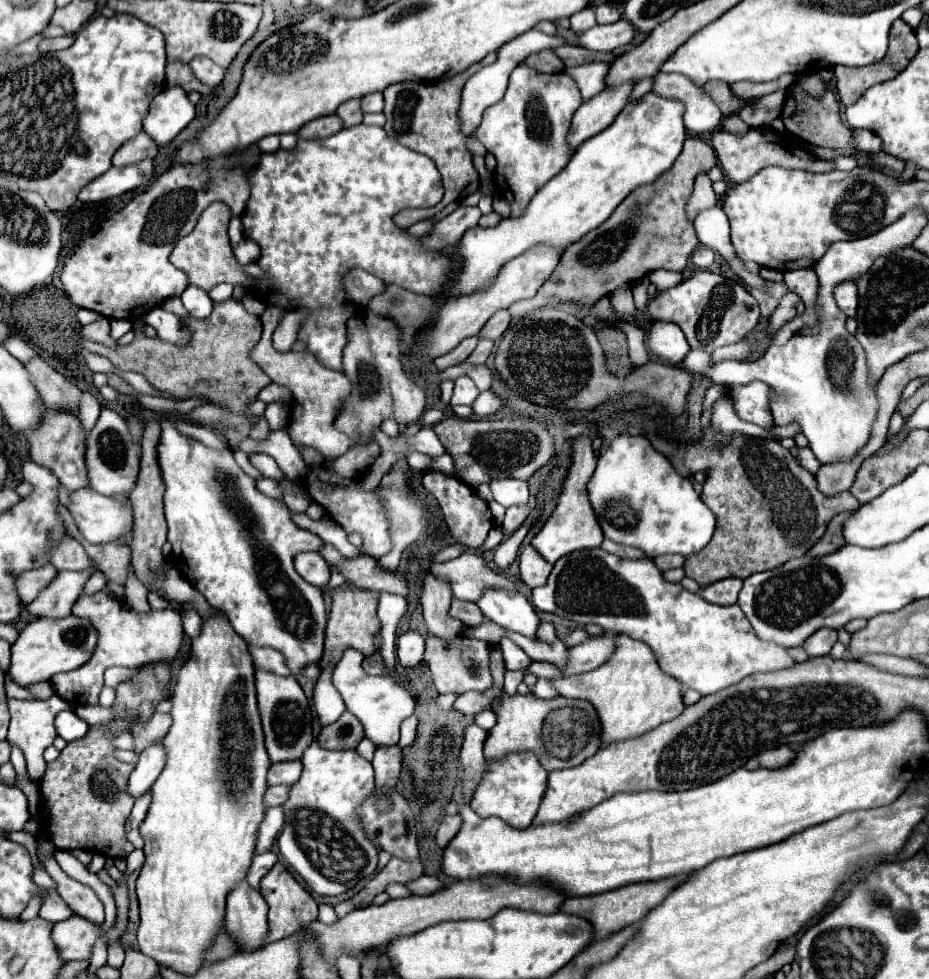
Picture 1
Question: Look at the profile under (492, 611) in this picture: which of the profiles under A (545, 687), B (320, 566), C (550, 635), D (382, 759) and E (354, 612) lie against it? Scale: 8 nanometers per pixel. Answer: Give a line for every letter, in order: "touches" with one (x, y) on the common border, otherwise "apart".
A: apart
B: apart
C: touches (536, 632)
D: apart
E: apart

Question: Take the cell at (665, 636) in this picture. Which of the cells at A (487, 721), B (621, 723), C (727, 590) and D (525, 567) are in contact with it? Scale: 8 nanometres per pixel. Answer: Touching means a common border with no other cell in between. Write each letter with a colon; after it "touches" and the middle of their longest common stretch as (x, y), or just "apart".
A: apart
B: touches (654, 656)
C: touches (715, 603)
D: touches (546, 580)

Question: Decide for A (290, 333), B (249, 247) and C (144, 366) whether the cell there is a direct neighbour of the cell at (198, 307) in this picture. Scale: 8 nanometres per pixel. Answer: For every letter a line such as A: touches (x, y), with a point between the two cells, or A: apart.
A: apart
B: apart
C: touches (202, 318)

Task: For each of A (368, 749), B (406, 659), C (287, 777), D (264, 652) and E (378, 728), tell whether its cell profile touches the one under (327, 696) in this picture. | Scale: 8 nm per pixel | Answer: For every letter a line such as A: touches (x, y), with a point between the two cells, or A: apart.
A: apart
B: apart
C: apart
D: apart
E: touches (337, 691)

